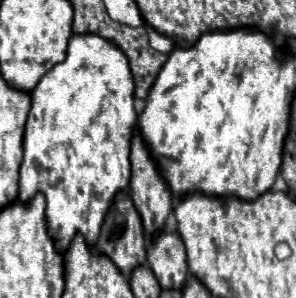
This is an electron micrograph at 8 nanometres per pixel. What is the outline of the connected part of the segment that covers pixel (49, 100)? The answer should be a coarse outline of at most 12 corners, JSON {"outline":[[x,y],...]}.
{"outline":[[74,34],[30,92],[20,200],[96,244],[130,182],[134,78]]}

